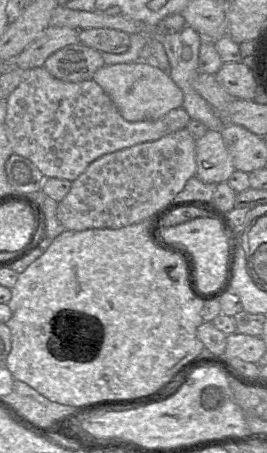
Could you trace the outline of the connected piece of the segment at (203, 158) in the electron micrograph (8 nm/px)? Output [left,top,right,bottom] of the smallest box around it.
[196,130,236,184]

